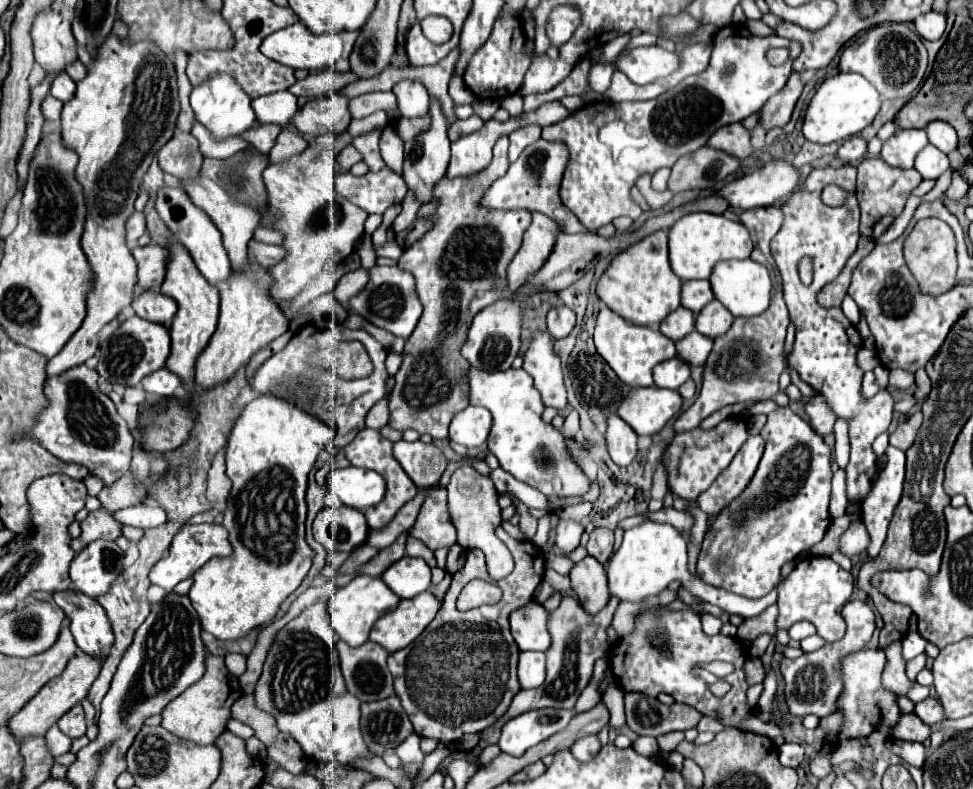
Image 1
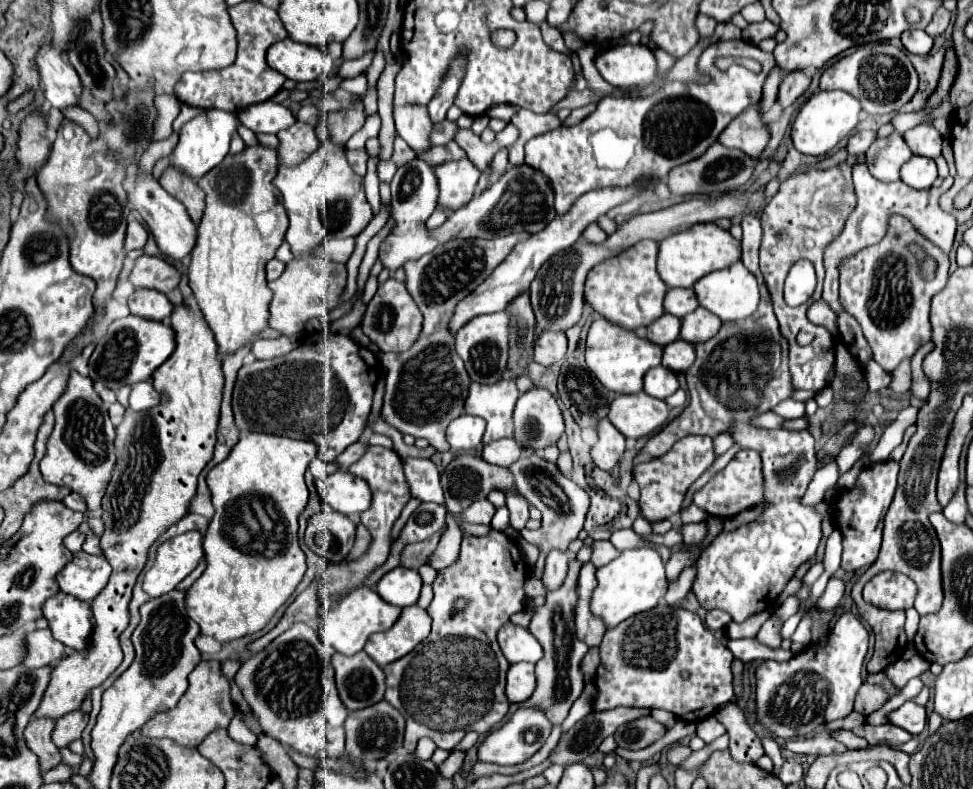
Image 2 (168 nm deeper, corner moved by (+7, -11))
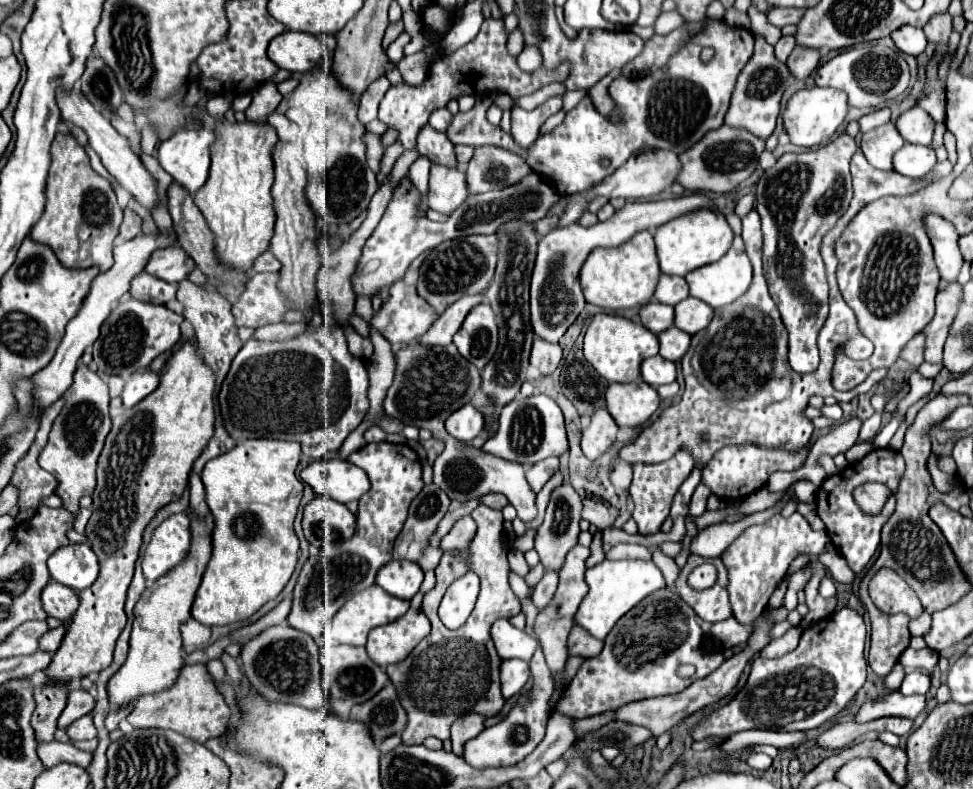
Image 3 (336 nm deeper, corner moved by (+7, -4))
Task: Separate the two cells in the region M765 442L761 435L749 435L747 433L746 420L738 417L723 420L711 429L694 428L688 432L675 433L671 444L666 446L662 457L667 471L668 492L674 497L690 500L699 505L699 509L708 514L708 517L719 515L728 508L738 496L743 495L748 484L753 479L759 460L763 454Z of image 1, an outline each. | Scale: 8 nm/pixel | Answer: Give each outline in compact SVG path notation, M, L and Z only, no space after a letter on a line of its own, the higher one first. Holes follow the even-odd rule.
M738 417L723 420L711 429L694 428L688 432L675 433L671 444L666 446L662 457L667 471L668 492L674 497L695 502L699 494L707 491L715 478L726 470L731 460L749 438L746 420Z
M749 435L727 469L721 471L707 491L699 494L695 501L699 509L708 517L713 517L728 508L738 496L742 496L757 470L764 445L761 435Z

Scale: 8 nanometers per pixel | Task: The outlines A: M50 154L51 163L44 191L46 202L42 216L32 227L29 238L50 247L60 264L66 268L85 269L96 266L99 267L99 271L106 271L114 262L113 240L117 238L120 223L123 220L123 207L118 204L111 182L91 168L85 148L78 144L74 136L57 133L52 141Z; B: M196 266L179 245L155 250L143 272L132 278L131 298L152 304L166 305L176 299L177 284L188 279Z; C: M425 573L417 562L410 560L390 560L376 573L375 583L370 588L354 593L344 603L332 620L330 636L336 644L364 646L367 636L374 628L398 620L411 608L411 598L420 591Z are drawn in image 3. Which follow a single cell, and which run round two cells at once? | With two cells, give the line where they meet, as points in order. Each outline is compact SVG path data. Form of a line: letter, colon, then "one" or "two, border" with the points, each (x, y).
A: one
B: two, border (144, 271), (160, 278), (176, 284)
C: two, border (375, 584), (391, 595), (410, 601)

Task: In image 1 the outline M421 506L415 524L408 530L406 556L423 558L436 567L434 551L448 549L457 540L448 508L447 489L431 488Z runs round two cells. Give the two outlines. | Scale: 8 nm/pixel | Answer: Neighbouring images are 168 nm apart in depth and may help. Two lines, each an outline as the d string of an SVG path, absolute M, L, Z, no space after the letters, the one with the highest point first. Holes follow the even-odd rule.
M431 488L426 497L408 537L421 540L431 551L448 549L456 542L457 531L449 513L447 489Z
M408 537L406 542L406 556L423 558L430 568L436 567L436 557L434 551L429 550L421 540Z

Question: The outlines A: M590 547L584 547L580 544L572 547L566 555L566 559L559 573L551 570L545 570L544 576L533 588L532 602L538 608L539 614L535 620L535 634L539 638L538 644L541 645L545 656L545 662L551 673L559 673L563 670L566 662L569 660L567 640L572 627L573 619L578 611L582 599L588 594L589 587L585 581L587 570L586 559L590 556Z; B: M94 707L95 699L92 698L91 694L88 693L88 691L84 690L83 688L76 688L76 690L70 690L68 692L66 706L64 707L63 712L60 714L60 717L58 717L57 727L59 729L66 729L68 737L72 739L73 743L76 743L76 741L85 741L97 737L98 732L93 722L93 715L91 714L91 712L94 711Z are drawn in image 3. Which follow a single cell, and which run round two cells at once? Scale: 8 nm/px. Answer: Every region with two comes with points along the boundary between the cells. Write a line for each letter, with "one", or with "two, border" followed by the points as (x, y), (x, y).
A: two, border (559, 573), (555, 592), (550, 601), (539, 611)
B: two, border (90, 713), (85, 713), (64, 728)

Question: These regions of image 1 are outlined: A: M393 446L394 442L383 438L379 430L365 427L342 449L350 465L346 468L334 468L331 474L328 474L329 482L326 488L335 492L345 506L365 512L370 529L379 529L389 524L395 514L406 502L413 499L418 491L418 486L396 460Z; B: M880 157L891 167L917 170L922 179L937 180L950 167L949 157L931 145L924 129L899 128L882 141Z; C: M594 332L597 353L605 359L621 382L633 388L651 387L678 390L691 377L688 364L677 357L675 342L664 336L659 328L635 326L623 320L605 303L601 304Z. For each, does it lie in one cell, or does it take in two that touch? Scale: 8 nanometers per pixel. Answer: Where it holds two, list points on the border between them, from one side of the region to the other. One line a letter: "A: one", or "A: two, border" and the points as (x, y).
A: two, border (350, 465), (373, 470), (384, 481), (385, 489), (382, 500), (370, 506), (365, 512)
B: two, border (930, 143), (914, 158), (914, 168)
C: two, border (675, 358), (664, 359), (652, 369), (651, 374), (654, 384)

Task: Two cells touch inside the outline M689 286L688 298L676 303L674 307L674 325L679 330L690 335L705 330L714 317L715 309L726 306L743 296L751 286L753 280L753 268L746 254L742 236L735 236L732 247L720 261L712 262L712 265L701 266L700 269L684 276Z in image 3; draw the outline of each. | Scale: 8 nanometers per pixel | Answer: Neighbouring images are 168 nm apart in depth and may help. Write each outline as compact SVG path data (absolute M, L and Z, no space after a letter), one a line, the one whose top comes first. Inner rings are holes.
M735 236L732 247L720 261L712 262L712 265L701 266L700 269L684 276L689 286L689 296L703 300L712 309L726 306L743 296L744 292L751 286L753 280L753 268L746 254L742 236Z
M692 296L676 303L674 307L674 325L679 330L690 335L705 330L714 317L715 309Z

